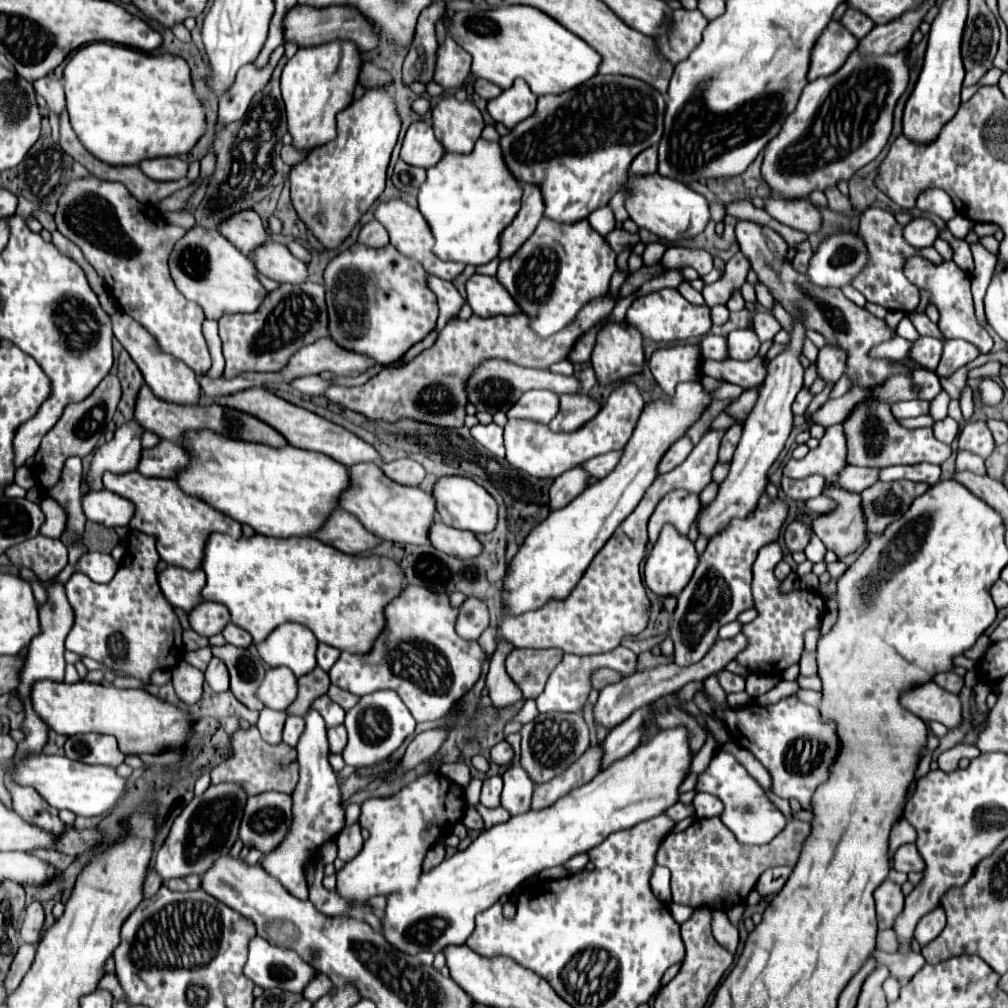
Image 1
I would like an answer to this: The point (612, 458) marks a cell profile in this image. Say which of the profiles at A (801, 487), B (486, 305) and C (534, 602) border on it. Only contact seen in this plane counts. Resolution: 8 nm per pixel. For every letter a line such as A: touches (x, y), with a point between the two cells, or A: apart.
A: apart
B: apart
C: touches (613, 468)

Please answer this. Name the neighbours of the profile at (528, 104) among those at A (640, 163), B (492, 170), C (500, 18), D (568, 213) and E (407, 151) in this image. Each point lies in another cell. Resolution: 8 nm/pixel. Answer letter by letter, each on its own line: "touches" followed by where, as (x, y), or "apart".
A: apart
B: apart
C: touches (526, 84)
D: touches (527, 117)
E: apart

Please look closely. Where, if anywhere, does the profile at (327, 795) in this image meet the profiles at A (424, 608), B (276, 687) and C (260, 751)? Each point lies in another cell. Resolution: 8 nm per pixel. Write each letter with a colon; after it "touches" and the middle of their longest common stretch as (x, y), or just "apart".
A: apart
B: apart
C: touches (298, 771)

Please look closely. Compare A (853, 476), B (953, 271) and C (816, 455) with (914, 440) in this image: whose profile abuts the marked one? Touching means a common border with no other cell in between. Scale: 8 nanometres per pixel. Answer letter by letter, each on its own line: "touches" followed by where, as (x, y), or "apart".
A: touches (864, 466)
B: apart
C: touches (846, 443)

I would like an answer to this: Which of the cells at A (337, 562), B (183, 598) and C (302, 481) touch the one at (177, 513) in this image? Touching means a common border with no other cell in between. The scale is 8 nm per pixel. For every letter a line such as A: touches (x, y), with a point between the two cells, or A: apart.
A: touches (209, 536)
B: touches (183, 567)
C: touches (207, 502)

